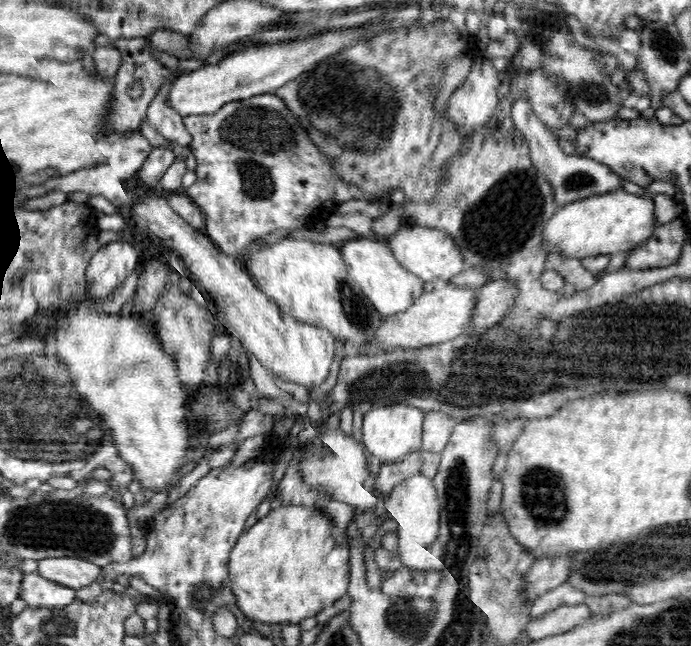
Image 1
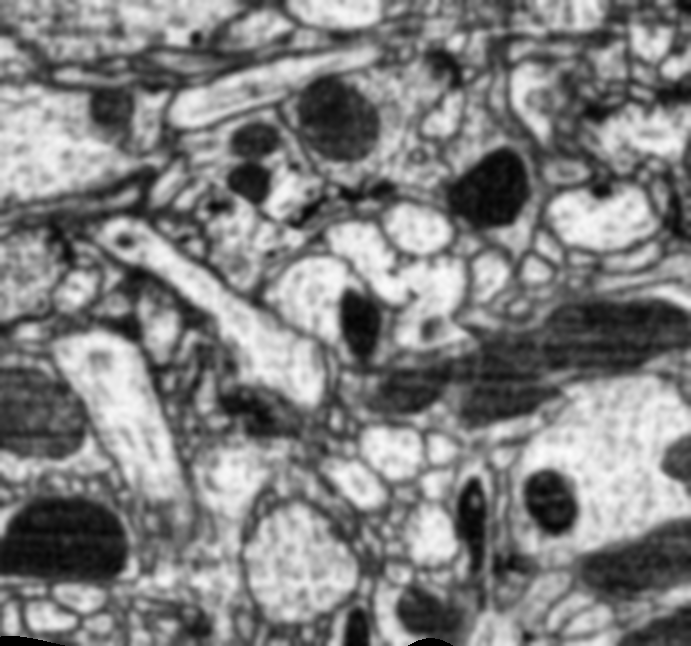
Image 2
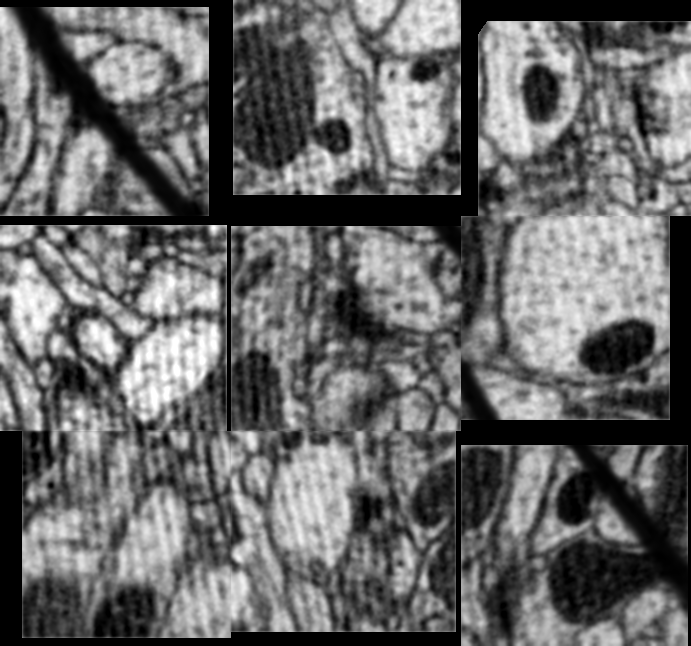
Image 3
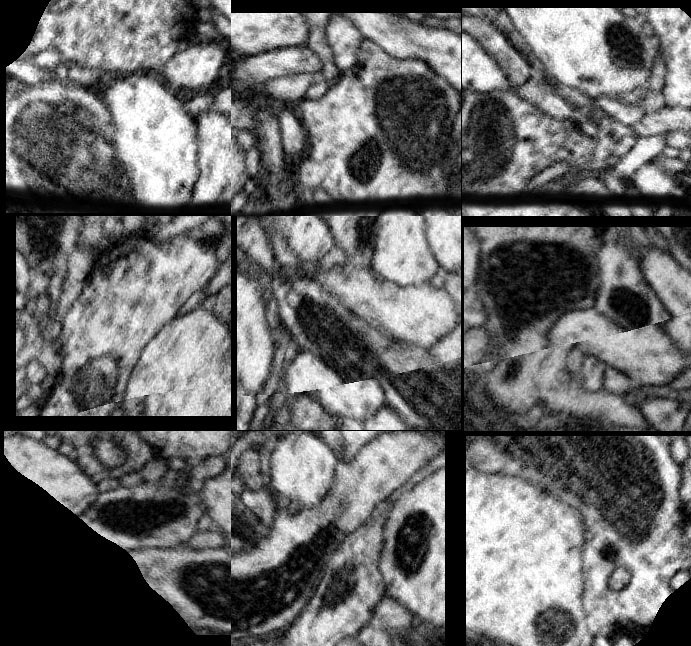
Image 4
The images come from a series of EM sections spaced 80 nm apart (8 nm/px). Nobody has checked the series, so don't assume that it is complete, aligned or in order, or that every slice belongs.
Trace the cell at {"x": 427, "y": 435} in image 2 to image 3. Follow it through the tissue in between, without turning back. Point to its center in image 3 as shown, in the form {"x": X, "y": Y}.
{"x": 80, "y": 46}

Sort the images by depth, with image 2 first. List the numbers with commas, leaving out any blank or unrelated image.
2, 1, 4, 3

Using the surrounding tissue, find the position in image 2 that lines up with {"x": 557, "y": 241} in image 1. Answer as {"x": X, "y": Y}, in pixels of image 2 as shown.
{"x": 544, "y": 229}

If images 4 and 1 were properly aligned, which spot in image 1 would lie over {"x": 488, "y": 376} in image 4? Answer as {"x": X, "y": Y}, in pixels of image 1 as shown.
{"x": 491, "y": 336}

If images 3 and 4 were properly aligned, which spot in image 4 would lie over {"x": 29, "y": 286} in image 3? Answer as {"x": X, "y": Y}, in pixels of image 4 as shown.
{"x": 283, "y": 29}

